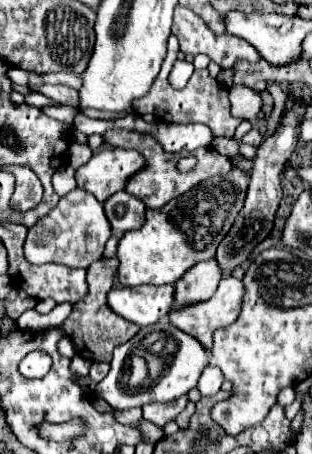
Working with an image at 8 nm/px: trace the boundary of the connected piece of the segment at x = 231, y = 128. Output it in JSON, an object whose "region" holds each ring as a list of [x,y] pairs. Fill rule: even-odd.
{"region":[[[171,34],[171,36],[169,36],[169,50],[167,50],[167,56],[165,56],[165,60],[163,60],[161,72],[159,72],[159,76],[155,78],[155,82],[153,82],[149,94],[145,94],[141,100],[133,100],[133,110],[135,110],[137,114],[153,114],[153,116],[157,116],[159,120],[175,122],[175,124],[201,122],[201,124],[209,126],[215,136],[229,136],[229,138],[231,138],[241,120],[237,120],[237,118],[231,116],[231,112],[229,112],[229,108],[231,108],[231,104],[229,104],[229,92],[227,92],[227,88],[225,88],[223,84],[219,84],[215,78],[211,78],[207,68],[195,70],[186,88],[183,90],[173,90],[173,88],[169,86],[167,76],[169,76],[177,60],[177,52],[179,52],[179,42],[177,42],[177,38]]]}

